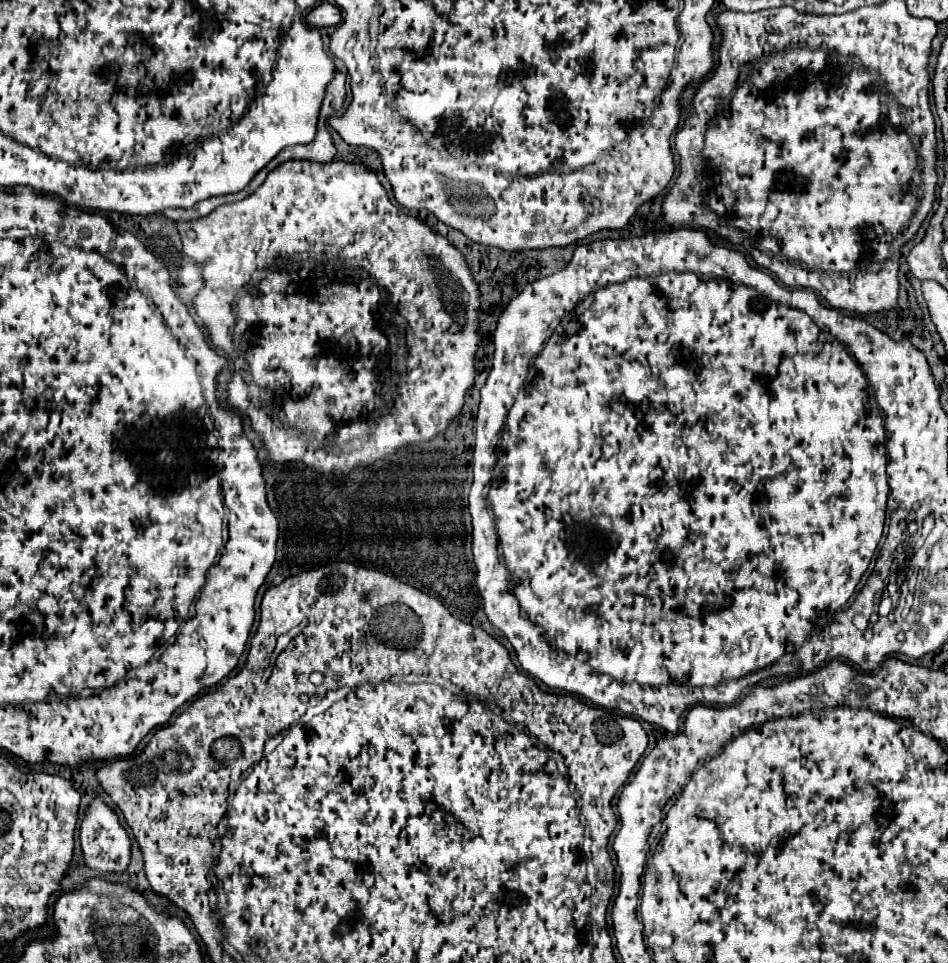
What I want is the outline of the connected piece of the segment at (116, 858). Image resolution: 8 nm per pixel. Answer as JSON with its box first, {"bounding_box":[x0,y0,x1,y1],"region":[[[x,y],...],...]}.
{"bounding_box":[80,794,130,874],"region":[[[96,794],[92,798],[90,806],[86,808],[86,816],[80,824],[80,844],[82,844],[82,852],[84,852],[84,862],[90,868],[96,868],[98,874],[124,872],[128,868],[128,862],[130,862],[128,834],[126,834],[124,826],[118,822],[116,812],[108,804],[104,804],[100,794]]]}

